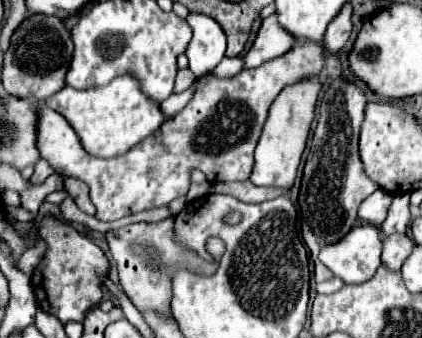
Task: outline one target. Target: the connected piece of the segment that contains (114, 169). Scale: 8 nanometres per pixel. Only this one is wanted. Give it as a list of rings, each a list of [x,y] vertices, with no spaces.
[[[300,40],[286,54],[258,68],[240,72],[234,78],[210,80],[194,92],[184,110],[166,120],[164,126],[160,126],[150,138],[142,140],[118,158],[90,156],[64,116],[40,104],[38,150],[60,176],[84,180],[90,188],[90,200],[98,210],[96,218],[102,222],[114,222],[134,214],[136,210],[142,212],[168,206],[174,198],[186,196],[192,170],[204,172],[208,180],[214,182],[248,180],[254,164],[254,148],[266,122],[270,104],[286,86],[318,76],[322,66],[322,44]]]

